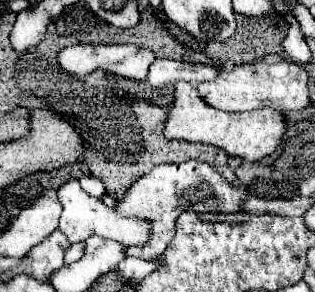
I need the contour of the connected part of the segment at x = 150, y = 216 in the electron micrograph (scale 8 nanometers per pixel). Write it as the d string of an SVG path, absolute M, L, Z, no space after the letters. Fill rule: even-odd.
M190 160L182 164L160 164L152 172L138 178L128 190L126 196L118 198L114 210L120 216L140 216L150 224L150 238L144 246L124 246L126 256L138 258L156 258L166 248L166 242L174 236L174 224L182 212L238 212L240 202L246 200L246 188L230 186L228 180L214 172L206 162Z

